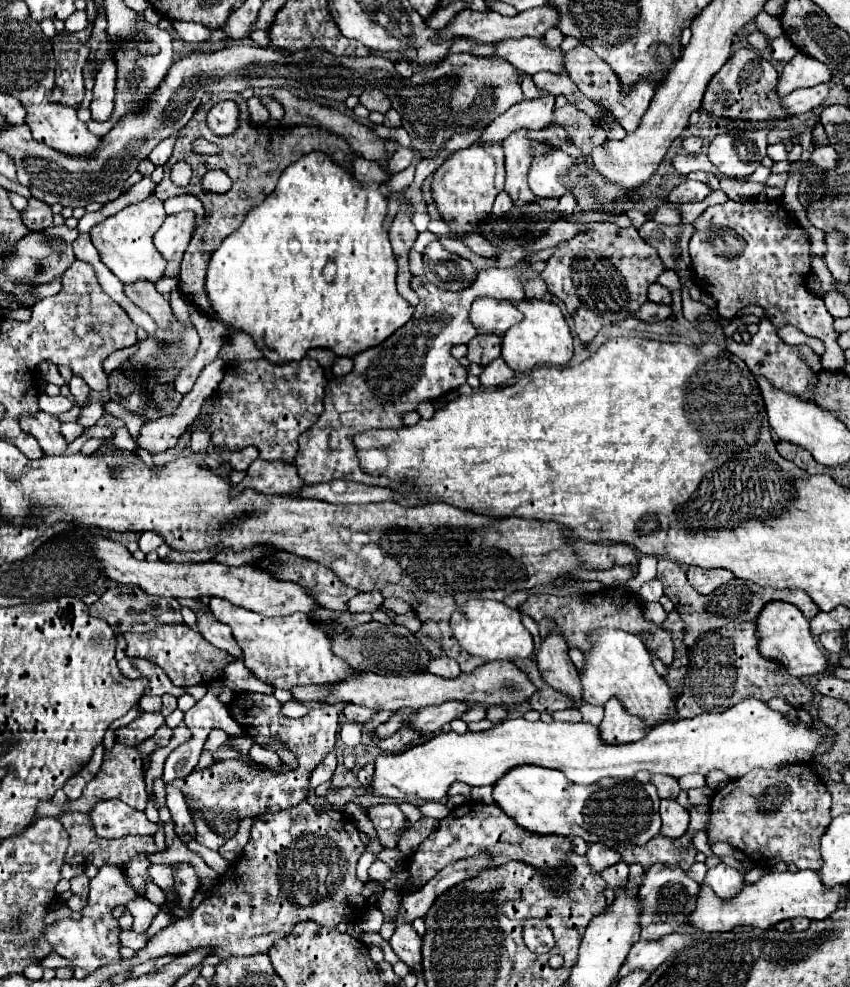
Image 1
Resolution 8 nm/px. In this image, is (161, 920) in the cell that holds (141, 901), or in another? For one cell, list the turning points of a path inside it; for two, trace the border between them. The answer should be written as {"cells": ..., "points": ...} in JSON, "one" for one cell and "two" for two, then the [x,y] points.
{"cells":"two","points":[[144,933],[152,924],[155,916],[164,909]]}

